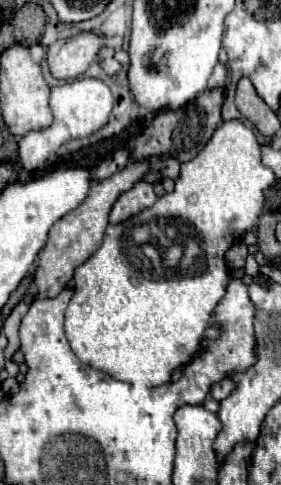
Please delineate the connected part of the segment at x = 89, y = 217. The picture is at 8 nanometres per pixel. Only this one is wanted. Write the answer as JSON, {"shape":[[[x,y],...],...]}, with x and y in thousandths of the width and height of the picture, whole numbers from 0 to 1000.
{"shape":[[[534,326],[534,330],[512,330],[512,334],[470,334],[456,338],[434,355],[363,371],[356,379],[327,384],[313,392],[313,404],[306,412],[270,429],[256,433],[249,441],[235,441],[221,454],[206,454],[185,474],[171,478],[171,499],[164,507],[149,511],[142,528],[135,528],[135,544],[128,544],[128,557],[121,557],[121,590],[128,590],[128,606],[121,614],[178,614],[178,610],[206,610],[235,586],[256,577],[263,569],[263,557],[306,536],[320,532],[363,503],[363,491],[370,491],[370,474],[384,466],[384,441],[391,441],[391,429],[399,421],[413,416],[413,408],[463,392],[484,375],[505,371],[505,363],[534,351],[534,346],[555,346],[569,351],[569,359],[584,367],[612,367],[626,371],[641,363],[641,334],[626,326]]]}

